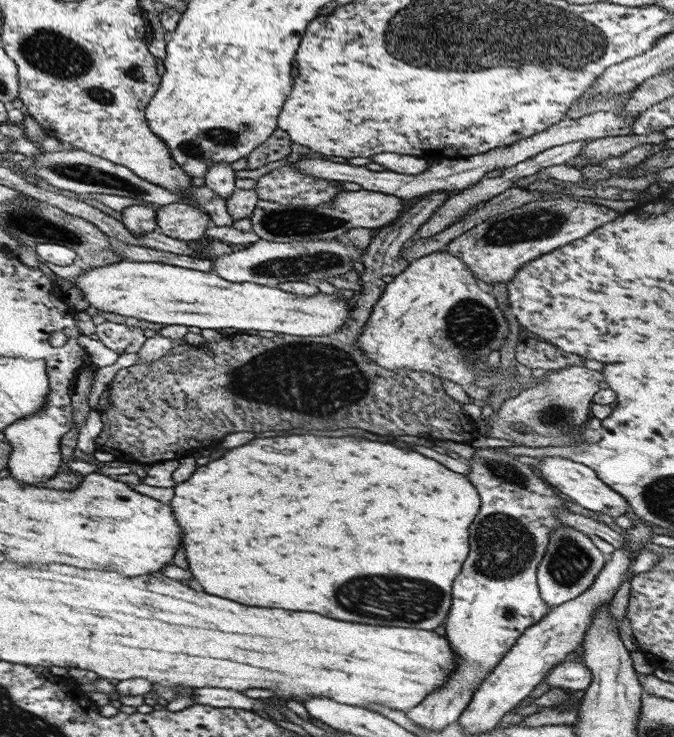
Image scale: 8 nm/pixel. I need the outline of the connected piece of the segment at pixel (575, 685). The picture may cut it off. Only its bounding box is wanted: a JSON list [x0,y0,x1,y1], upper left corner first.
[542,658,591,692]

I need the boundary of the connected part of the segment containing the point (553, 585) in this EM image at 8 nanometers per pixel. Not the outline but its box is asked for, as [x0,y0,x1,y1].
[536,525,607,608]

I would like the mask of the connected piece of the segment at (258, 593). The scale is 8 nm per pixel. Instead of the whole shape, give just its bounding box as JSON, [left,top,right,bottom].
[167,436,480,631]

